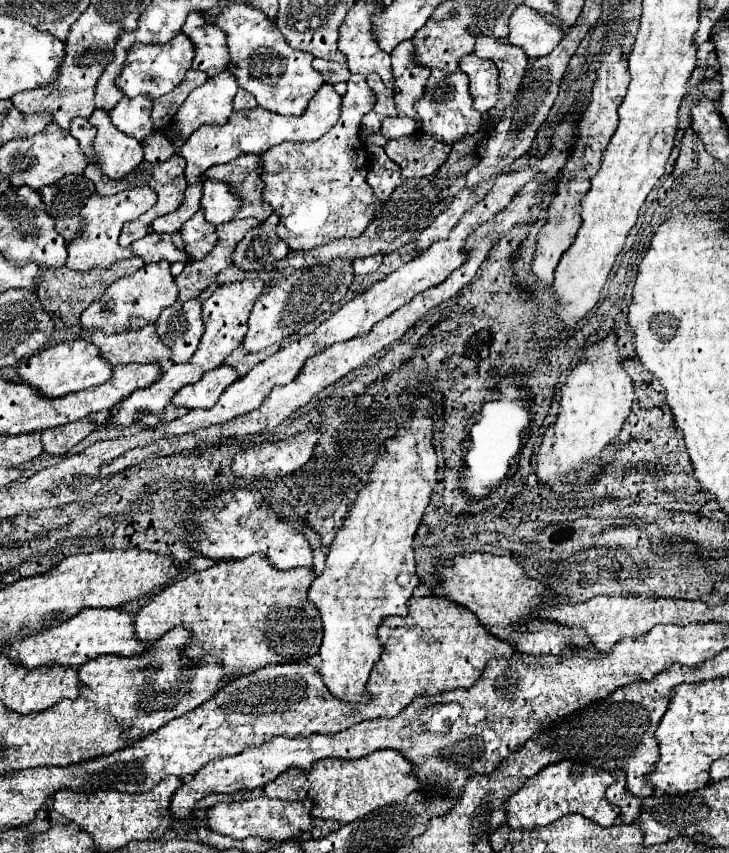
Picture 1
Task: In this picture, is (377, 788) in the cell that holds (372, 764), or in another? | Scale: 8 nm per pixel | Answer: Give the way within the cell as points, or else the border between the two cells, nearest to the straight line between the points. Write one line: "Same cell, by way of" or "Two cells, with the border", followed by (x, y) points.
Same cell, by way of (370, 776)

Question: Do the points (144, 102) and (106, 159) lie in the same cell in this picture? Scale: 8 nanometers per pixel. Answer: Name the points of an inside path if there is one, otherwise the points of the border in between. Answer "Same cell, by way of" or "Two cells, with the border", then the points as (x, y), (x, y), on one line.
Two cells, with the border (109, 112), (113, 125), (119, 131), (142, 142)

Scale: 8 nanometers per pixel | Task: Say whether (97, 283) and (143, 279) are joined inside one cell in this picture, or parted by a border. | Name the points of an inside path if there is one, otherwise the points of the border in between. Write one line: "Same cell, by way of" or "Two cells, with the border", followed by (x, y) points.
Two cells, with the border (76, 328), (80, 323), (81, 313), (84, 313), (94, 302), (101, 299), (109, 285), (123, 277), (136, 273), (144, 263)

